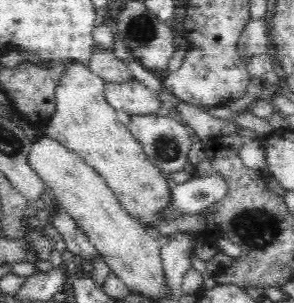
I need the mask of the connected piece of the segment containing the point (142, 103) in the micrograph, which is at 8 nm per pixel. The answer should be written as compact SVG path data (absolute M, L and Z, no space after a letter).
M137 79L123 83L107 82L104 96L109 105L116 110L122 109L131 116L156 115L162 104L159 96Z

